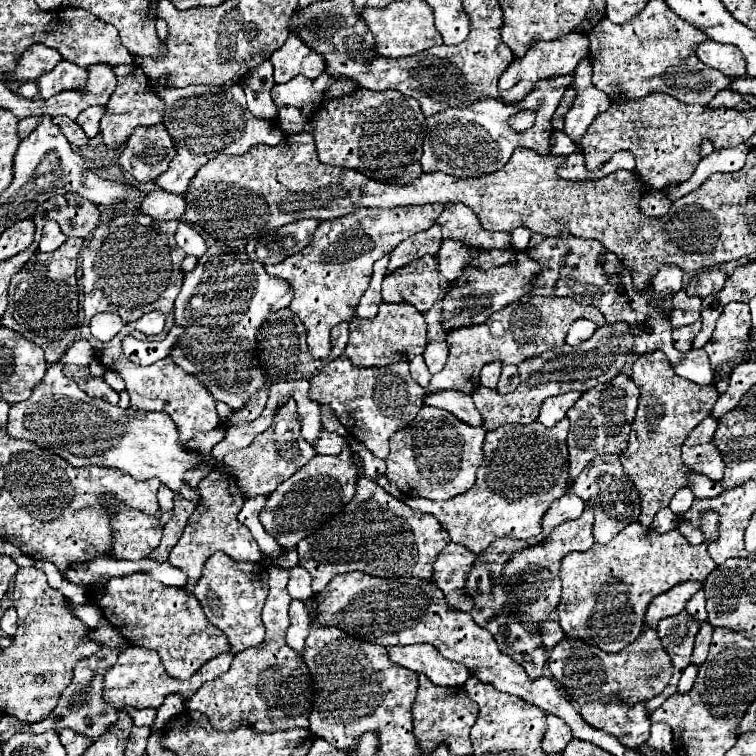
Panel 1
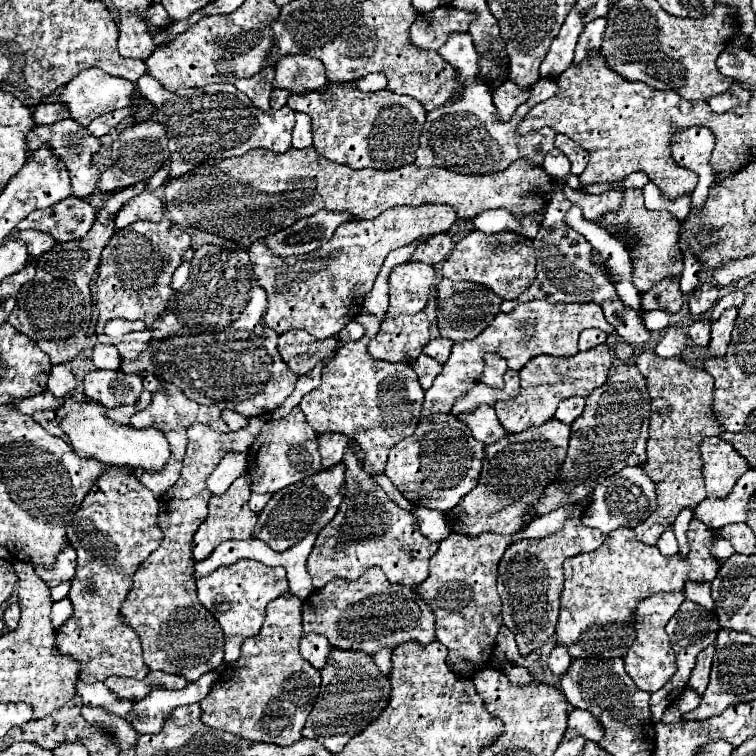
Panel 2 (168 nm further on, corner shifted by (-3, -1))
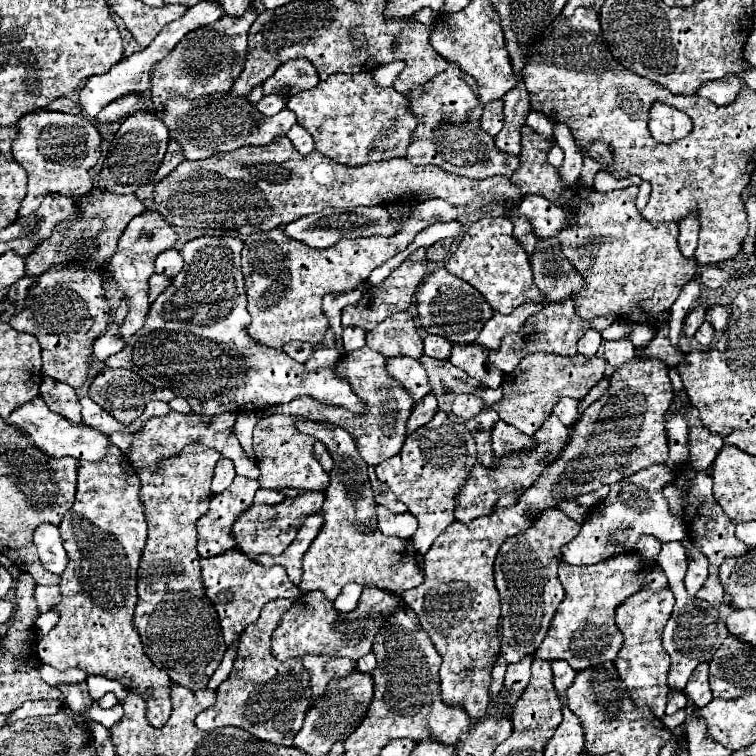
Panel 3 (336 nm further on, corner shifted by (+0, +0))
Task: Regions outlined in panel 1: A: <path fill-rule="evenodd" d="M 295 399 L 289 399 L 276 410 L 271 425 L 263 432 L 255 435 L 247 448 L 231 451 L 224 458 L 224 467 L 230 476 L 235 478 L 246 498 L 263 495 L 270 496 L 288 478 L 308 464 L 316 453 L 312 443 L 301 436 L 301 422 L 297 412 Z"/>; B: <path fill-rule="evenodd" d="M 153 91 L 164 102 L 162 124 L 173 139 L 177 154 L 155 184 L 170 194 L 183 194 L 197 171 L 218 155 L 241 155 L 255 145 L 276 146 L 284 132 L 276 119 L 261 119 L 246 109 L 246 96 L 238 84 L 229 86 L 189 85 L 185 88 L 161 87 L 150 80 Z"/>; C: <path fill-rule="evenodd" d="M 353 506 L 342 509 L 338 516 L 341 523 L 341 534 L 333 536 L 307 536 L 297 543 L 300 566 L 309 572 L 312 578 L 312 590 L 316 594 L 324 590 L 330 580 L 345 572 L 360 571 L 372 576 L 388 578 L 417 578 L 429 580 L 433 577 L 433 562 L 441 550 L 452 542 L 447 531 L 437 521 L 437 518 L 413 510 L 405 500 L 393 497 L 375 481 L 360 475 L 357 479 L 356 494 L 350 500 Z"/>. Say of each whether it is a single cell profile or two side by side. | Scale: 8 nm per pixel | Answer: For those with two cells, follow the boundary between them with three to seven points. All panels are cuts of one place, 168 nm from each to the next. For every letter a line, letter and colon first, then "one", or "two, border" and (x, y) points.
A: one
B: one
C: one

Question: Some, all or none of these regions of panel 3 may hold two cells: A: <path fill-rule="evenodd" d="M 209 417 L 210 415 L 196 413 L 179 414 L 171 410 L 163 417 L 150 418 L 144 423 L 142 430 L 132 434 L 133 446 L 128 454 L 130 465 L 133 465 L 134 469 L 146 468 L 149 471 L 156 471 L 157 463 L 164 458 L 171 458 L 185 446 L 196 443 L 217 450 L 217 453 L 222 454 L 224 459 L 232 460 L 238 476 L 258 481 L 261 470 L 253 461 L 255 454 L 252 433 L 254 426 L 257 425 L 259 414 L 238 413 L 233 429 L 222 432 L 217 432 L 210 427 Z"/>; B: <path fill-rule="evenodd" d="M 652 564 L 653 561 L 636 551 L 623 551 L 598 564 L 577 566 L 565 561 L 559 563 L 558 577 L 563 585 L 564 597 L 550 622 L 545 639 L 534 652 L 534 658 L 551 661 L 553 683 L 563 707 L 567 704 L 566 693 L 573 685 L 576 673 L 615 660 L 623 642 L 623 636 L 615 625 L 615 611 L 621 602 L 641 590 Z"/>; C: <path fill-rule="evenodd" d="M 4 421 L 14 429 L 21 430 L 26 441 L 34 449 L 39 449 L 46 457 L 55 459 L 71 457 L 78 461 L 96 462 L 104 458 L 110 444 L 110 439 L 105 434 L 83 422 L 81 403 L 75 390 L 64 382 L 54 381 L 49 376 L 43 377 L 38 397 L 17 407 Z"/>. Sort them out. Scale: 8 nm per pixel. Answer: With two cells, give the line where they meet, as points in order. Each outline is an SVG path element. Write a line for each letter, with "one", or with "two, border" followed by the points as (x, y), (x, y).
A: two, border (232, 429), (240, 447), (252, 460)
B: two, border (551, 661), (563, 659), (576, 672)
C: two, border (38, 397), (52, 411), (61, 413), (74, 424), (84, 423)

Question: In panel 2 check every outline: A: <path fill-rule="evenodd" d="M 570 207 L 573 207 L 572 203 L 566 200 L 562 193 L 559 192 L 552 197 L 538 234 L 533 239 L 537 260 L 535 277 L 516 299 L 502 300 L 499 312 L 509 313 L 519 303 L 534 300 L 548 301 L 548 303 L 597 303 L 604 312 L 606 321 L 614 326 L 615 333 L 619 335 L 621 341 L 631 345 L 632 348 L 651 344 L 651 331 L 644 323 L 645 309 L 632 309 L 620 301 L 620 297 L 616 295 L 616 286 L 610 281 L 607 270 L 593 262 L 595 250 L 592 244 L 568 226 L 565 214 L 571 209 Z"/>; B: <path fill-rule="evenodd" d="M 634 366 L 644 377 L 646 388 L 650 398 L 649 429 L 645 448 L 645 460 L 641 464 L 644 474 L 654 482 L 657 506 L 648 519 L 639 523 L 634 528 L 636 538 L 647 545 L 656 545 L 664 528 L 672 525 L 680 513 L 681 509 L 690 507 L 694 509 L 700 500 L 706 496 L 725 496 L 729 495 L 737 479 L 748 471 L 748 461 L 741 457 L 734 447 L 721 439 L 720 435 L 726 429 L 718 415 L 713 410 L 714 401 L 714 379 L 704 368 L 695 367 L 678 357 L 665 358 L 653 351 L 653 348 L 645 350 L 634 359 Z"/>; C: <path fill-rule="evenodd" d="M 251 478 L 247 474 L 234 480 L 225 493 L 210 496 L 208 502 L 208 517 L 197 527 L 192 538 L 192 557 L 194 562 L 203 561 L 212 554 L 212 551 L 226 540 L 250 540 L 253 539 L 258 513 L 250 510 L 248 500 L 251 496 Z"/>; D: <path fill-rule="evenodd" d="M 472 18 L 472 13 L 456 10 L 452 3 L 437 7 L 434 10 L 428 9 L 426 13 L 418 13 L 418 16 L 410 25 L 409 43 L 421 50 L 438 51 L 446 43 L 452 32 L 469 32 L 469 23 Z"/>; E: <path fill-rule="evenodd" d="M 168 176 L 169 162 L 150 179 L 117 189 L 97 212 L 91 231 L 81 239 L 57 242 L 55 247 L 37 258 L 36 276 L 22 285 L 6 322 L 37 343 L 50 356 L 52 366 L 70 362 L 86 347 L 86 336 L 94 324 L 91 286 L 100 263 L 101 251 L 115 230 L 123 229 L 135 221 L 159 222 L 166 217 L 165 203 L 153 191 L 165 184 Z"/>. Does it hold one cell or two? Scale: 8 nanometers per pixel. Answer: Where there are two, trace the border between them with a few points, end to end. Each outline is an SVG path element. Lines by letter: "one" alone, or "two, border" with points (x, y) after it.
A: one
B: two, border (719, 436), (708, 435), (698, 446), (700, 470), (707, 495)
C: one
D: one
E: two, border (152, 192), (140, 192), (135, 197), (130, 198), (115, 215), (115, 229)

